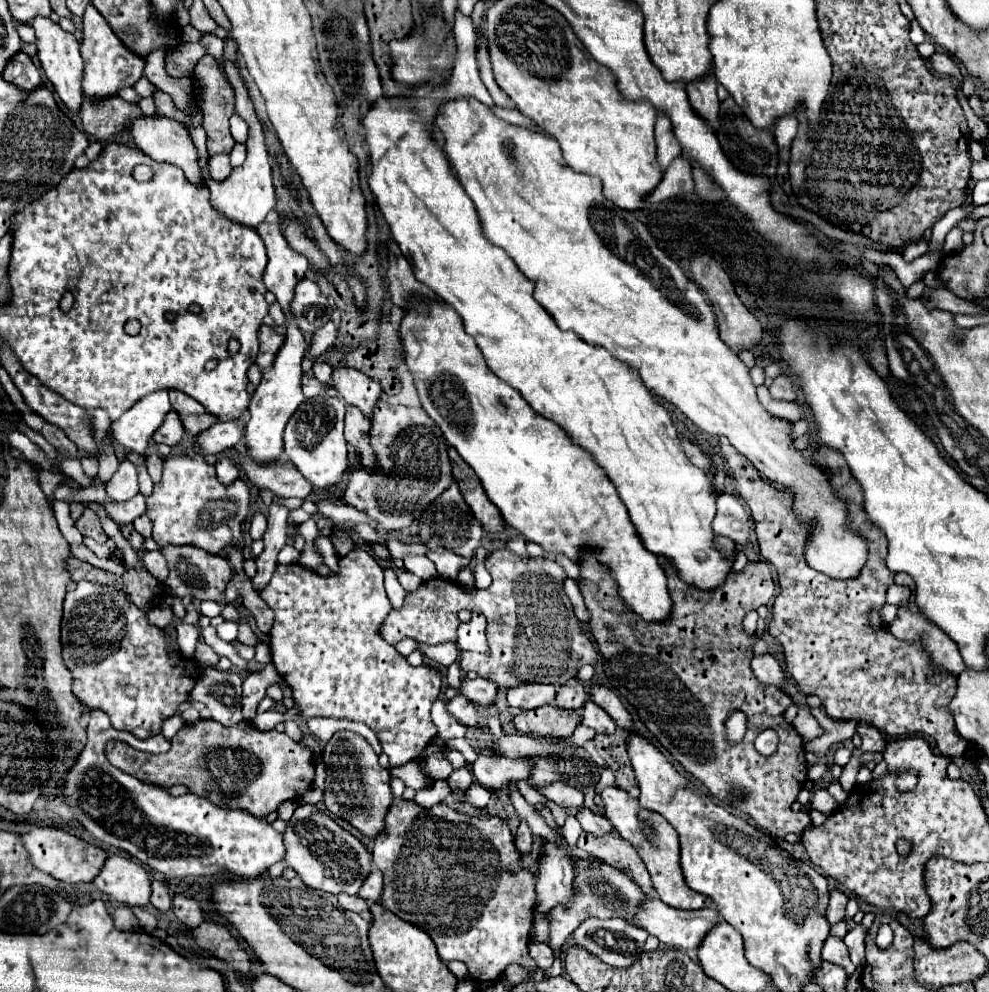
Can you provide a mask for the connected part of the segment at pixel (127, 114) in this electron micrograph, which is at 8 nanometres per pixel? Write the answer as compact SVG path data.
M115 97L107 99L107 103L99 103L99 107L91 107L91 103L87 103L85 99L79 115L87 135L91 135L97 141L107 141L113 133L127 131L133 119L143 117L143 111L137 105Z

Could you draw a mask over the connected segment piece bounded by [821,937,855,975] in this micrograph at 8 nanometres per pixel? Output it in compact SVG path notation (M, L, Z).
M829 937L829 939L825 941L821 959L827 961L827 963L835 963L835 965L843 967L847 975L853 975L853 973L855 973L855 965L853 965L851 959L849 959L849 951L847 951L843 939L839 939L839 937Z

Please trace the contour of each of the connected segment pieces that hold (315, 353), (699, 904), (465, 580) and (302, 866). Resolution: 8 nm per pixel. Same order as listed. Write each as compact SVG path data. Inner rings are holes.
M323 325L323 327L319 327L313 333L313 339L311 339L311 345L309 345L311 359L321 357L321 353L325 353L331 347L331 343L335 341L335 335L337 335L335 325Z
M605 787L601 791L601 799L605 805L605 817L611 821L615 831L621 835L621 839L627 839L647 865L651 873L651 881L655 885L655 891L659 893L659 899L671 907L677 909L705 909L711 899L705 895L699 895L691 891L683 879L681 867L679 867L679 841L677 831L659 815L649 809L643 809L637 799L629 797L627 791L617 787Z
M467 565L467 567L461 567L459 569L459 575L457 575L457 581L461 587L465 587L469 591L469 587L475 587L475 579L473 579L473 569Z
M303 805L295 809L285 831L285 849L287 865L299 873L307 887L335 895L355 895L371 869L371 855L365 845L313 805Z

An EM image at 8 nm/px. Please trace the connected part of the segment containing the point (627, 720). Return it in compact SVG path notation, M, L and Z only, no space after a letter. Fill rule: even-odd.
M593 685L591 687L591 693L593 693L593 701L595 703L599 703L613 719L615 719L615 723L621 727L621 729L625 729L625 731L637 731L635 729L635 725L633 725L633 721L631 721L631 717L629 717L629 713L627 713L627 709L623 707L623 703L619 701L619 697L611 691L611 689L607 689L607 687L603 687L603 685Z

